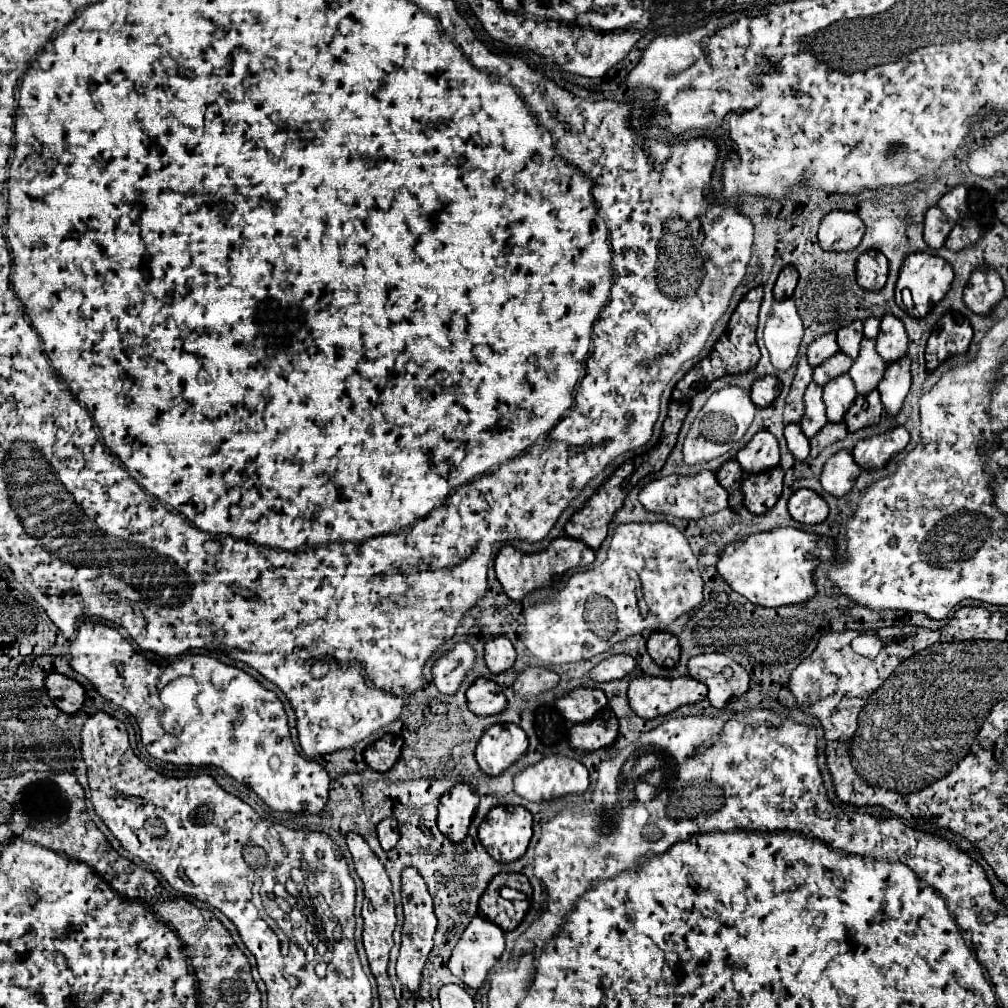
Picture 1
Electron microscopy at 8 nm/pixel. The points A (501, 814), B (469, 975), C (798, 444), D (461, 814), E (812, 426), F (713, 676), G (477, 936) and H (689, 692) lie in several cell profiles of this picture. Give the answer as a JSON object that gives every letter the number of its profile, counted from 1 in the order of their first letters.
{"A":1,"B":2,"C":3,"D":4,"E":5,"F":6,"G":2,"H":7}

